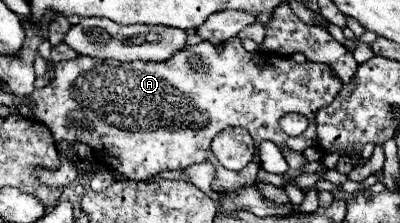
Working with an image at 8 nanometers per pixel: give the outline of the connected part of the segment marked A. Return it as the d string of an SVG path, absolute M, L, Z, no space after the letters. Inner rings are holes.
M234 36L232 40L224 42L224 50L218 52L212 44L200 42L196 46L188 46L176 56L168 58L166 62L120 62L120 60L98 60L90 56L78 56L72 60L62 60L54 64L56 76L54 80L36 92L36 120L44 122L52 134L66 134L66 136L78 136L78 140L84 140L86 144L92 144L92 150L98 152L100 164L128 176L130 180L148 180L150 176L164 172L164 170L184 170L192 164L210 160L216 166L216 178L212 182L212 188L216 192L240 188L244 184L252 184L256 180L256 172L260 166L258 146L262 140L272 140L276 146L288 146L290 150L302 152L308 146L316 146L316 126L314 118L316 112L322 106L328 106L336 94L342 88L342 82L338 76L332 74L328 66L316 64L316 62L304 62L296 64L292 58L280 58L280 56L266 56L264 52L250 54L242 48L240 38ZM190 54L200 54L206 62L206 70L202 74L196 74L188 66ZM72 110L80 110L88 122L92 122L92 128L72 124L68 118ZM286 112L298 112L308 118L308 128L304 134L290 138L282 132L278 120ZM228 126L240 126L250 132L254 138L256 154L252 158L252 164L242 168L240 172L226 170L220 166L218 158L210 150L212 138L228 128Z

